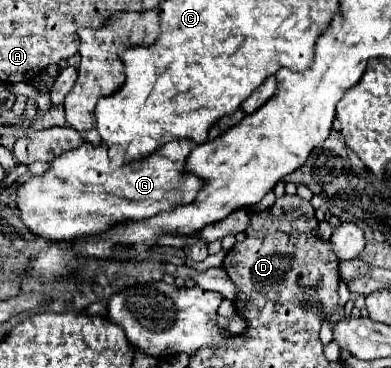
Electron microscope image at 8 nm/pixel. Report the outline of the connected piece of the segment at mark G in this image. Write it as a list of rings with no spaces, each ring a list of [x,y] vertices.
[[[177,139],[161,145],[151,155],[131,161],[127,165],[121,165],[117,171],[111,173],[109,169],[109,157],[107,157],[107,145],[101,143],[99,147],[93,147],[91,143],[83,143],[79,149],[67,151],[59,157],[55,157],[49,163],[49,169],[41,175],[31,175],[25,183],[17,185],[17,209],[19,217],[29,229],[31,235],[43,237],[47,241],[71,241],[75,237],[83,235],[97,235],[105,233],[109,227],[115,227],[123,223],[125,219],[147,219],[161,211],[171,211],[177,205],[191,203],[197,195],[197,191],[203,187],[203,181],[195,175],[187,175],[183,171],[185,159],[191,153],[195,145],[187,143],[187,139]]]

